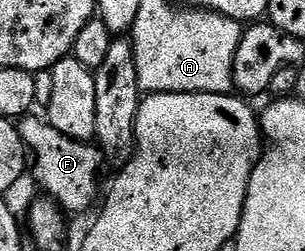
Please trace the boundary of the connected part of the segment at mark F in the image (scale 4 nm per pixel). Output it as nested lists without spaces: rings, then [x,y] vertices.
[[[35,114],[21,117],[20,131],[27,149],[38,159],[38,180],[51,199],[58,201],[67,213],[82,212],[90,208],[99,199],[98,171],[104,165],[103,157],[93,143],[73,140],[68,134],[60,134],[45,119]]]

